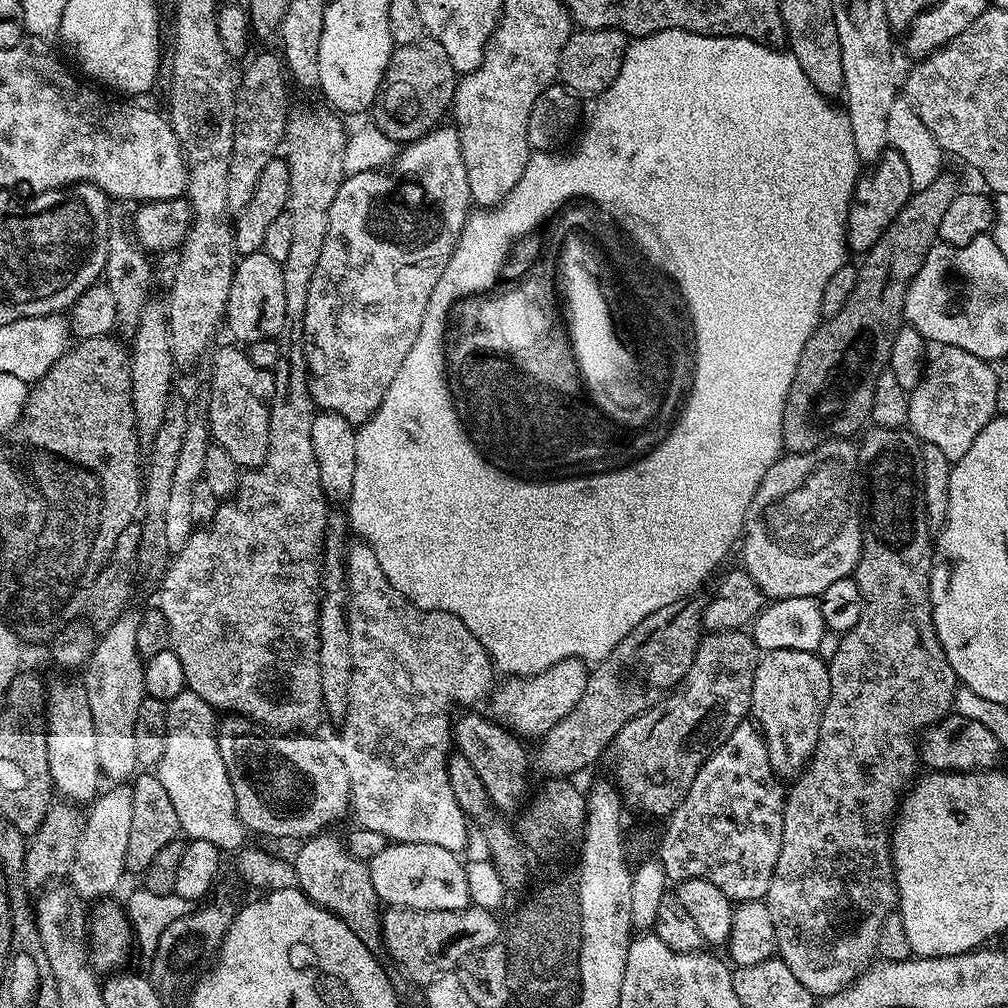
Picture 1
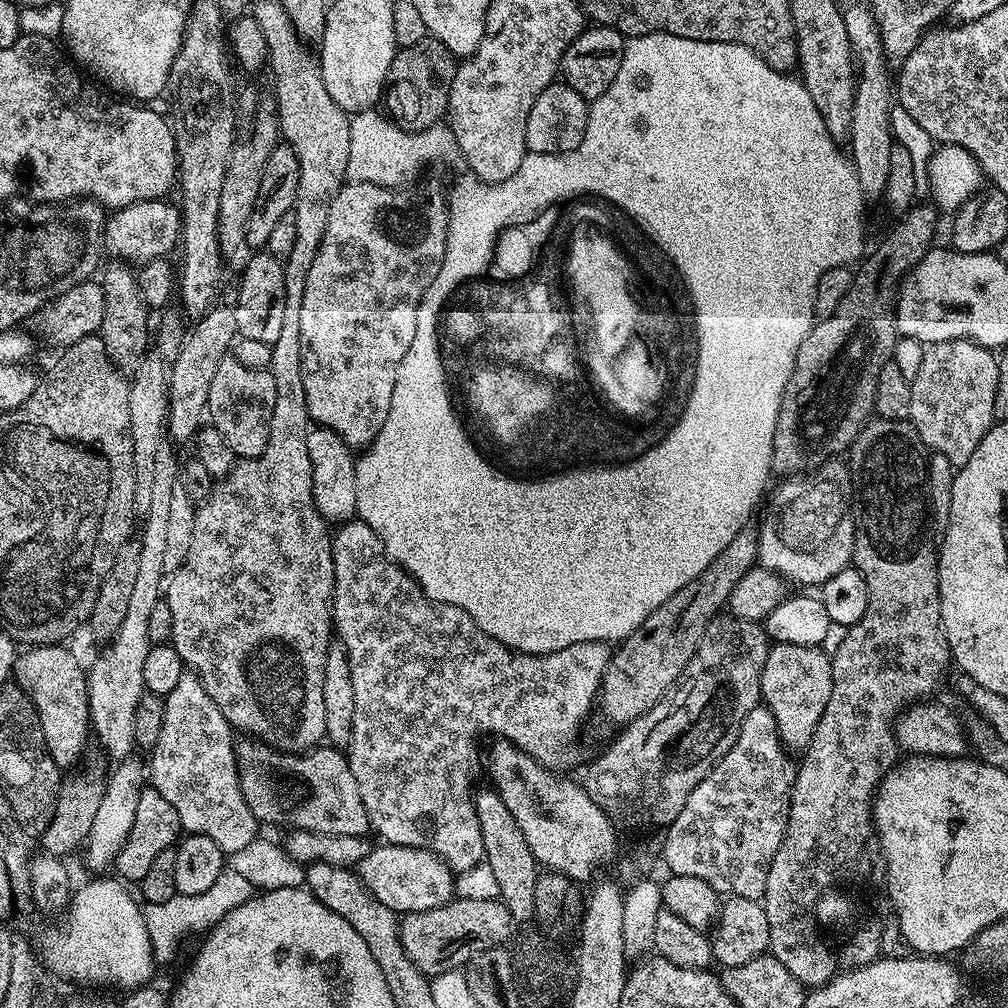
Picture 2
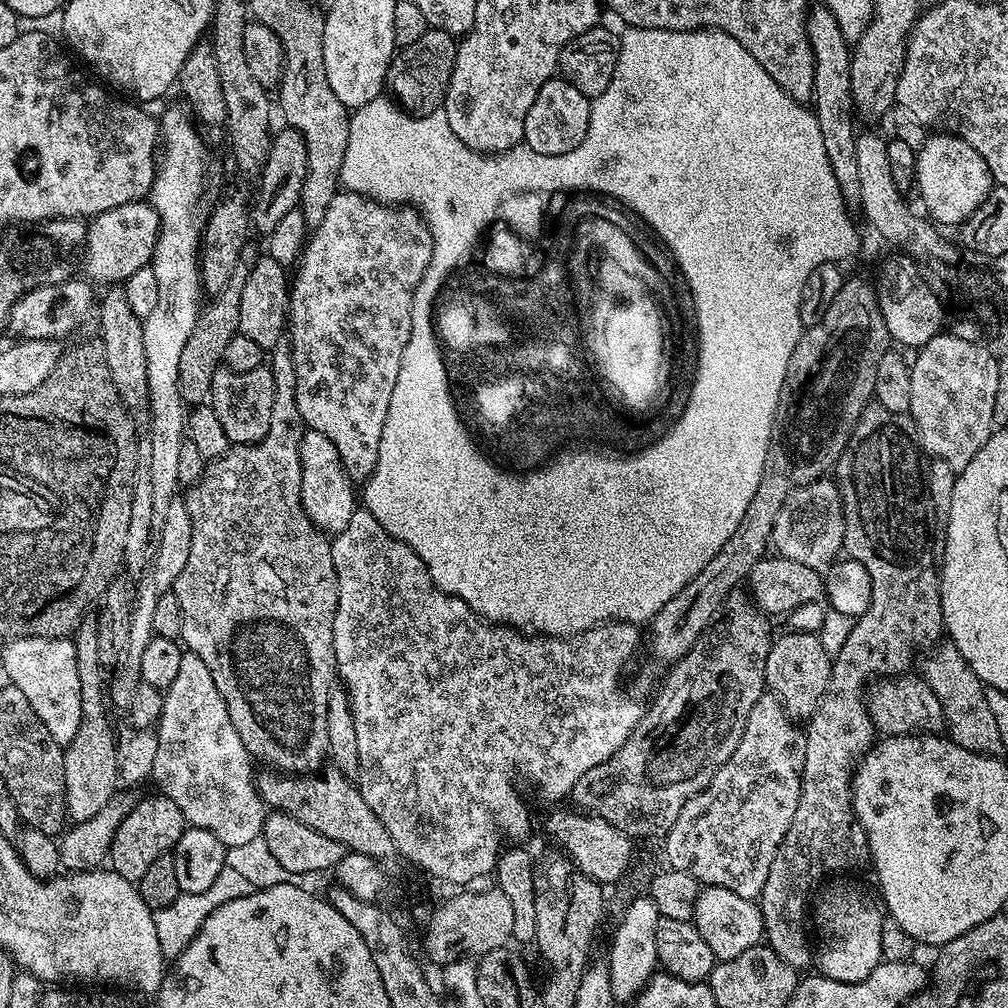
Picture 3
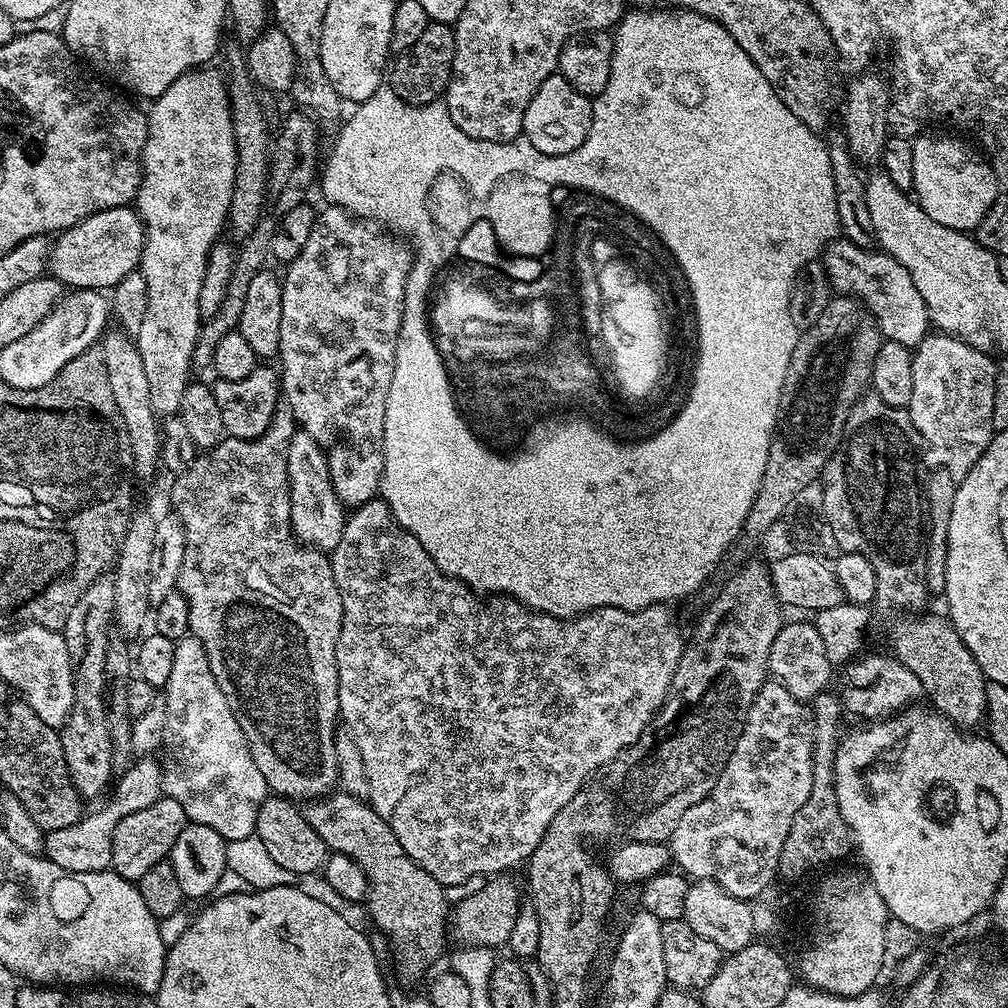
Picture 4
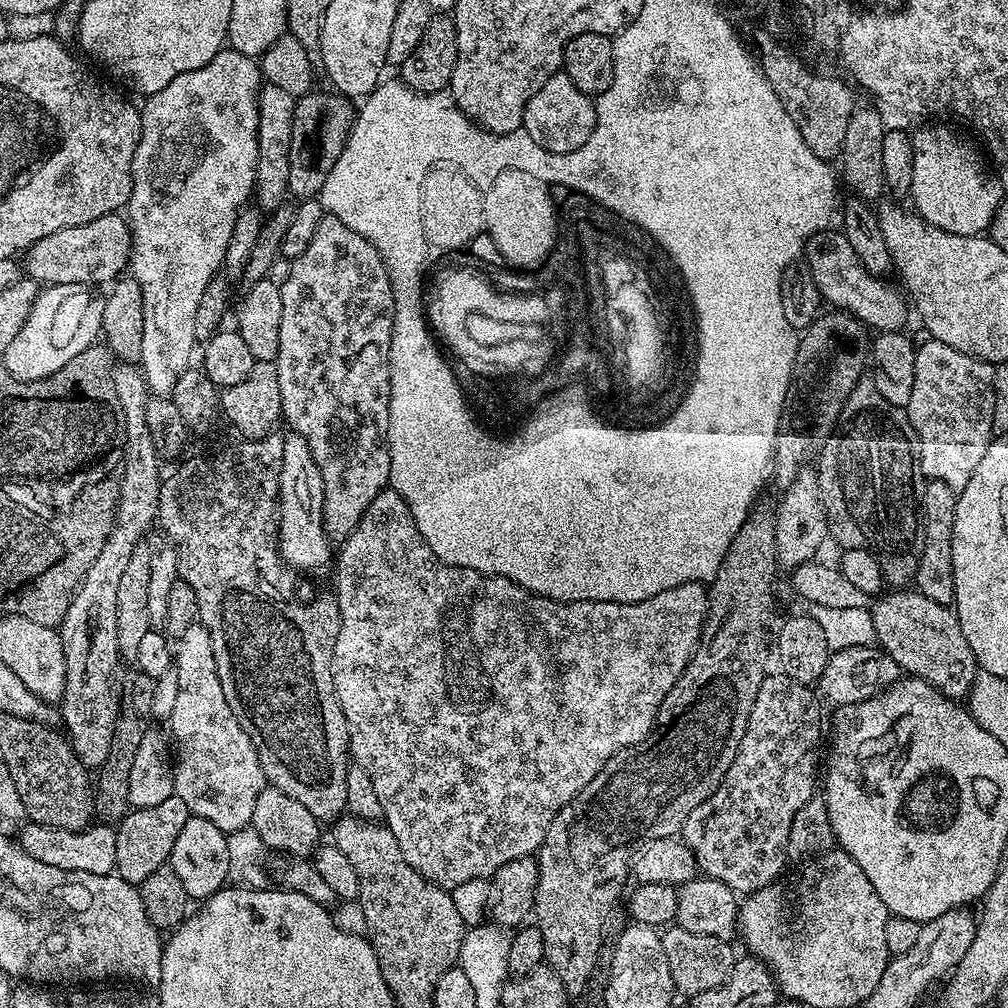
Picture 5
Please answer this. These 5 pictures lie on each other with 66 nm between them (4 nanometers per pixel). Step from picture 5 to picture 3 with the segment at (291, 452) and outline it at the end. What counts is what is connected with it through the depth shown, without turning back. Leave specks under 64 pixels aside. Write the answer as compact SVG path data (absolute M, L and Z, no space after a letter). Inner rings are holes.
M305 431L300 443L300 465L302 466L302 486L300 501L304 513L325 534L335 534L346 530L350 518L358 507L358 496L352 493L353 481L349 480L344 468L340 465L338 450L334 450L334 442L326 438L326 434Z

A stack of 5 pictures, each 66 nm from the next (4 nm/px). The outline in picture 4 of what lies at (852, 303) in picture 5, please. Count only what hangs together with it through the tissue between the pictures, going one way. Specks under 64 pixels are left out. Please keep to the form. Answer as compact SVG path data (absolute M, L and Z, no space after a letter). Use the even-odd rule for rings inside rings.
M837 238L824 249L822 263L828 281L832 283L833 293L855 296L876 320L884 340L893 340L915 349L929 335L930 321L926 302L922 302L922 294L918 294L918 286L914 286L914 278L910 278L902 262L883 250L859 248L849 240Z

